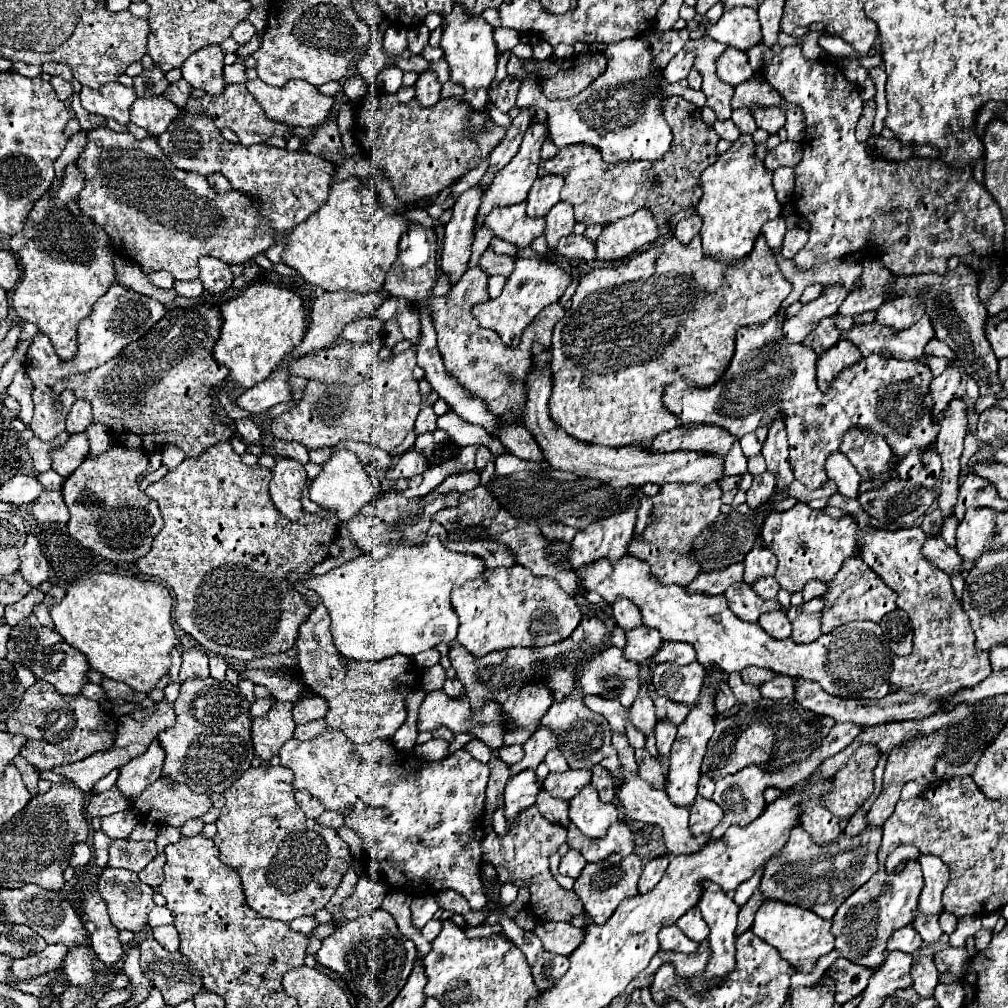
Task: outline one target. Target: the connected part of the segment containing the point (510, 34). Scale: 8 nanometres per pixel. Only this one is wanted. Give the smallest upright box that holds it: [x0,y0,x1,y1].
[494,27,520,53]

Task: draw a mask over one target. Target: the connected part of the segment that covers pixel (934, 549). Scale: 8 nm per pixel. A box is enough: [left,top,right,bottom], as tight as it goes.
[922,537,962,573]

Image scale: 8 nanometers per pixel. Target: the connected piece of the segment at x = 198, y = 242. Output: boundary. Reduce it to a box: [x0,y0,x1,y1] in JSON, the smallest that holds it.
[76,127,274,281]

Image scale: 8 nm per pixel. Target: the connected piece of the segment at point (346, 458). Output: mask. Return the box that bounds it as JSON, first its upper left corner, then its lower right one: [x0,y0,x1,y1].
[310,449,380,521]

